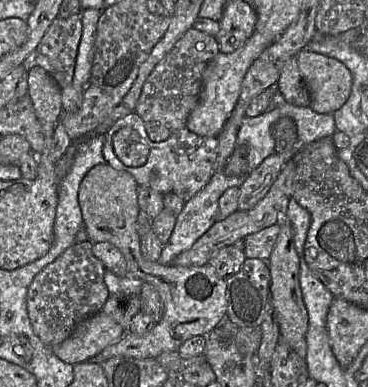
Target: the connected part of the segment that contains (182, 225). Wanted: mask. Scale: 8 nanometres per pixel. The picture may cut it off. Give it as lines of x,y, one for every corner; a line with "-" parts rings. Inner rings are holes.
224,170
217,171
209,183
196,196
187,201
184,208
177,216
177,221
168,243
164,246
158,263
160,265
173,265
172,262
181,253
189,250
195,242
204,235
216,222
219,206
218,200
221,195
230,187
240,187
246,176
228,176

